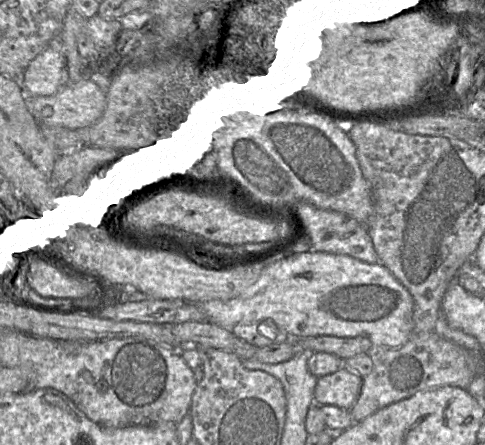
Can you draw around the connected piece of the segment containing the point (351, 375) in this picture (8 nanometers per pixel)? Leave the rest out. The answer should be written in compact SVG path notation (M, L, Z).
M342 365L338 371L318 377L314 402L351 409L360 394L362 384L363 378L360 375Z

